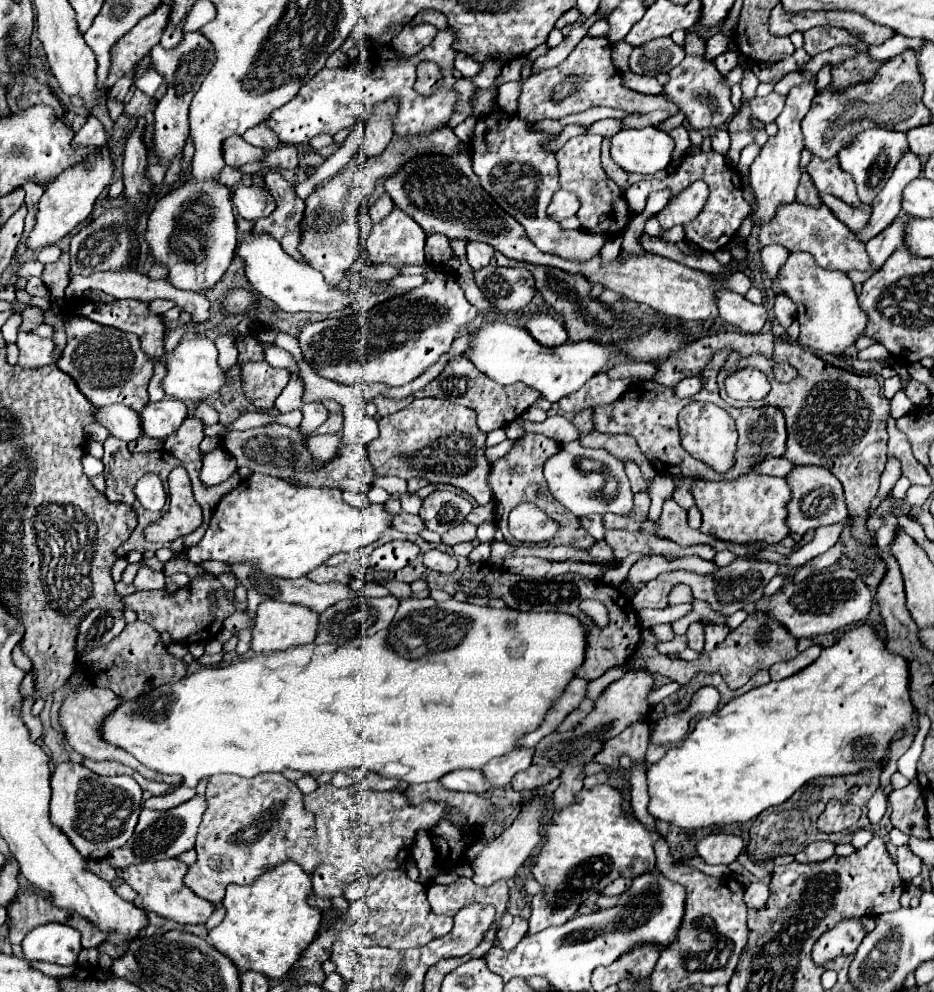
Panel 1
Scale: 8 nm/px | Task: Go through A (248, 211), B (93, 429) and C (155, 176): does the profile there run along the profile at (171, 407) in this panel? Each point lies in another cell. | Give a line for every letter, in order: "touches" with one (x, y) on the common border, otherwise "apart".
A: apart
B: apart
C: apart

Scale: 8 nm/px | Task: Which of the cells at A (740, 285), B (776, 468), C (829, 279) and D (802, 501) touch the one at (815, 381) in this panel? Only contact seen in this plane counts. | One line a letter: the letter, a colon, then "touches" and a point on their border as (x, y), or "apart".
A: apart
B: touches (790, 460)
C: touches (805, 347)
D: touches (835, 477)

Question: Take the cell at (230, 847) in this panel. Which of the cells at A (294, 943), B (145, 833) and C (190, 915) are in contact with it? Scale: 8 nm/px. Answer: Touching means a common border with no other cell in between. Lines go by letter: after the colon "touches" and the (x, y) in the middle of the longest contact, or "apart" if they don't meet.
A: touches (264, 873)
B: touches (200, 821)
C: touches (193, 891)

